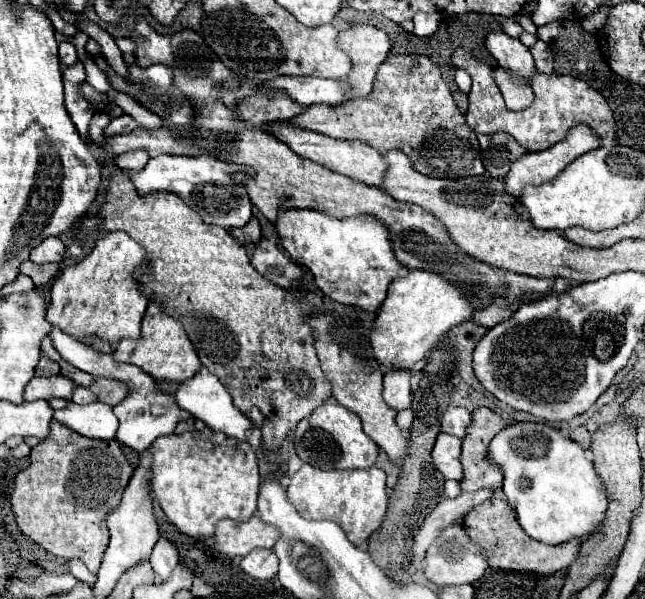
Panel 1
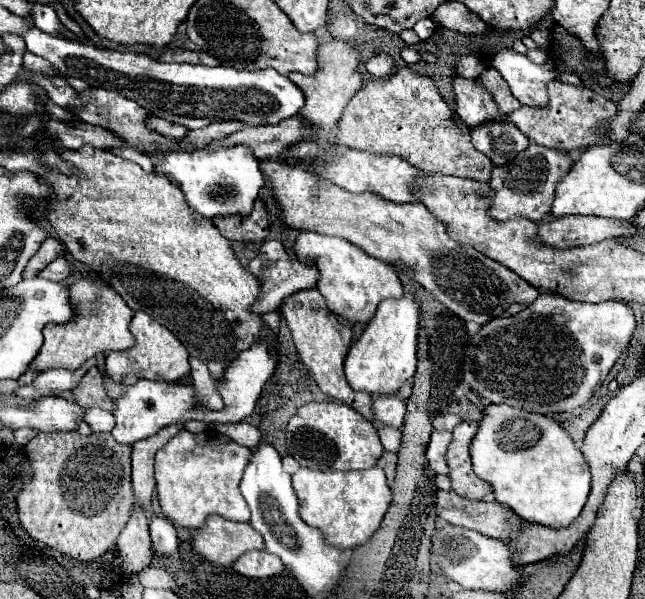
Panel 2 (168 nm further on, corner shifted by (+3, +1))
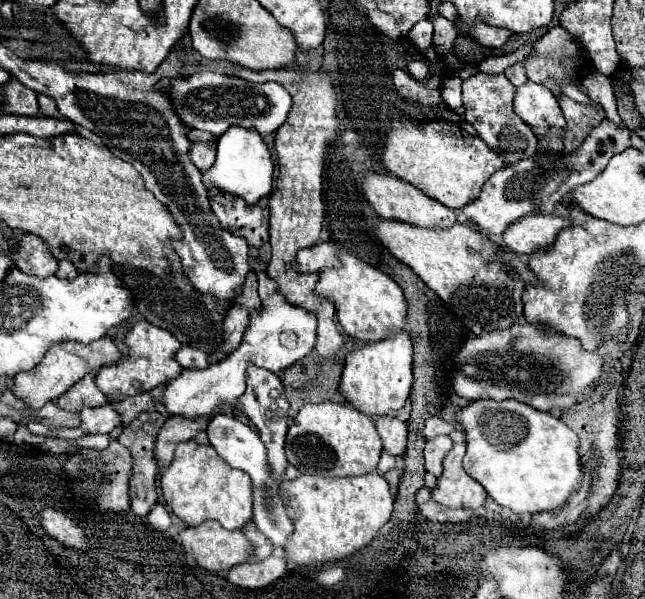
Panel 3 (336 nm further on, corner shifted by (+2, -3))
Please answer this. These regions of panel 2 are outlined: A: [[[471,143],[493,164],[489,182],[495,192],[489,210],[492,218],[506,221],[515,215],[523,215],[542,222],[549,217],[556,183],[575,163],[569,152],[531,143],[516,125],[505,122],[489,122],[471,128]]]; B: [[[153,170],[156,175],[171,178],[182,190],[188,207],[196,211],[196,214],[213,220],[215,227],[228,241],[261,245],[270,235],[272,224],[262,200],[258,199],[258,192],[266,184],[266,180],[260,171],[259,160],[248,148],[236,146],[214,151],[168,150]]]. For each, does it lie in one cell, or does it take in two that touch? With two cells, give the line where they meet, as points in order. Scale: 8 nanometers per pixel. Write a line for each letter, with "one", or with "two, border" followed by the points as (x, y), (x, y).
A: two, border (531, 144), (528, 144), (510, 161), (493, 166)
B: two, border (258, 199), (245, 216), (230, 214), (213, 220)

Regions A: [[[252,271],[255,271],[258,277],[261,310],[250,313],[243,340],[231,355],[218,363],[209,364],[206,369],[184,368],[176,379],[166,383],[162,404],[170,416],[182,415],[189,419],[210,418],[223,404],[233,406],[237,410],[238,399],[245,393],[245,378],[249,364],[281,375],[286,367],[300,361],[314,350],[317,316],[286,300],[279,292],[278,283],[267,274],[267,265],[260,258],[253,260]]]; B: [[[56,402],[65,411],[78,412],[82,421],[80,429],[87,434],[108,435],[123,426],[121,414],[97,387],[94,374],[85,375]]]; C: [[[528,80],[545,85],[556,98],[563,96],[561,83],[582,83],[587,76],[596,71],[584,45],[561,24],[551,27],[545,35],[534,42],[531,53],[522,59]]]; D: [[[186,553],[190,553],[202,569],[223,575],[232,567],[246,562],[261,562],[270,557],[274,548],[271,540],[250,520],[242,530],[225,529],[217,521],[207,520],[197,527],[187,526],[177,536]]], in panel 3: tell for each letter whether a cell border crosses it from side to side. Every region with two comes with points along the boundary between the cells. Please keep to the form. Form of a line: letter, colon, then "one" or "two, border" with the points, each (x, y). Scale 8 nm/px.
A: one
B: two, border (107, 402), (96, 406), (85, 406), (78, 412)
C: one
D: two, border (242, 530), (252, 547), (248, 561)

